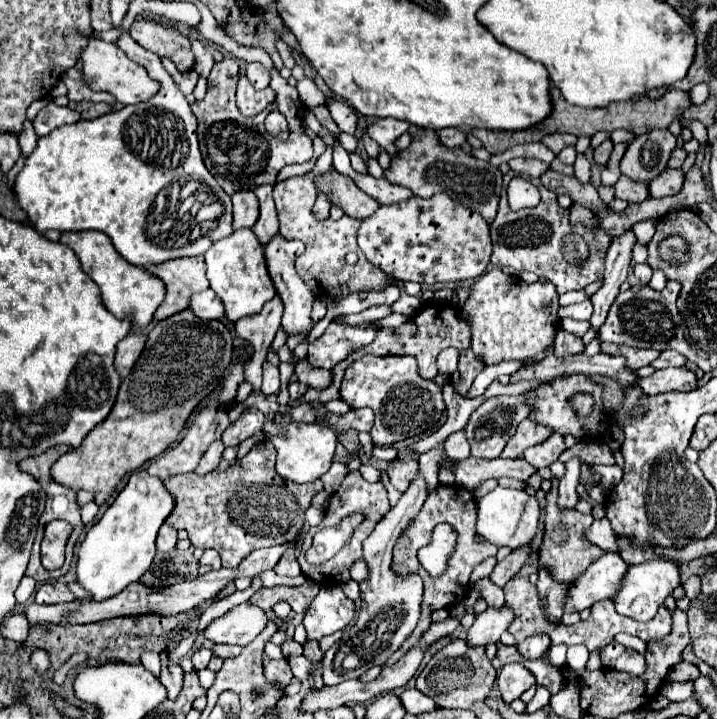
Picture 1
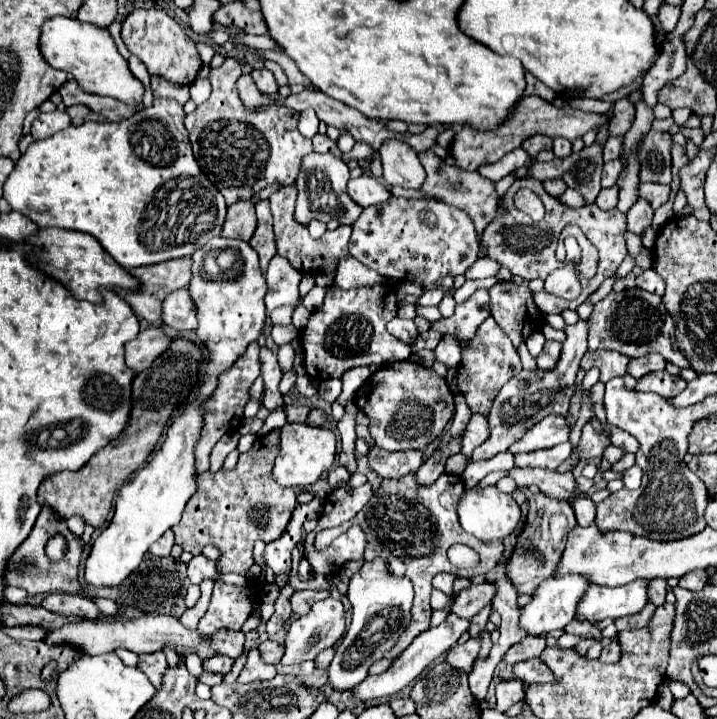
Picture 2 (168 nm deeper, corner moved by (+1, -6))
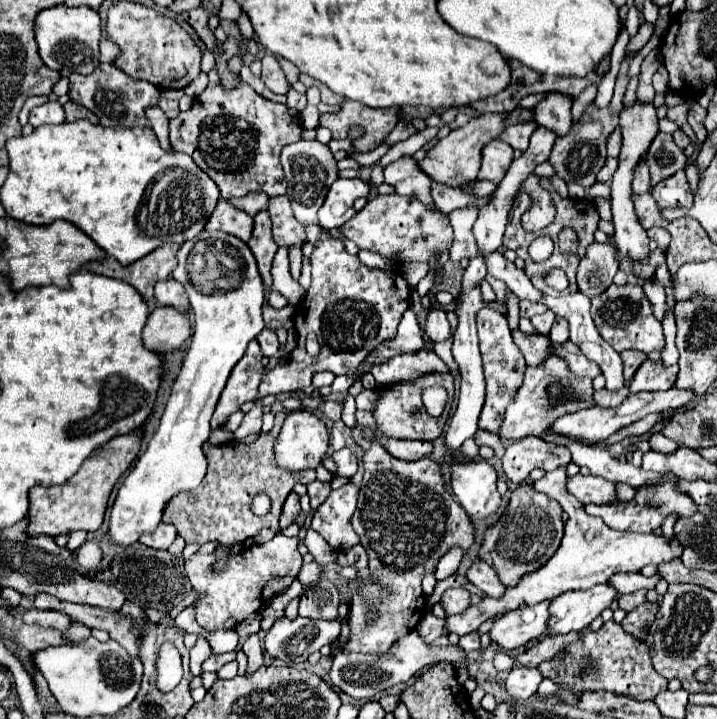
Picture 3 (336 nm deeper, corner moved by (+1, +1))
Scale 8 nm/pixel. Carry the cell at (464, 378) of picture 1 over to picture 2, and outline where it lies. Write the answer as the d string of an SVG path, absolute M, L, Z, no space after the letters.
M490 316L490 318L486 318L484 324L480 324L476 338L468 346L462 348L462 362L460 362L460 370L458 370L458 386L460 386L462 394L466 396L470 410L488 418L488 410L492 408L496 394L520 370L522 370L522 362L520 362L520 356L516 354L516 348L512 346L512 342L504 334L504 330L500 330L500 326L496 326L494 318Z

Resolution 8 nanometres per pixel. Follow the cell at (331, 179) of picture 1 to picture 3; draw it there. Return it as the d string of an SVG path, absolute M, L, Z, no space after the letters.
M298 141L284 147L280 155L286 179L288 179L288 197L292 201L294 217L300 225L316 225L318 223L318 209L322 207L330 185L338 179L336 159L326 143L320 141Z

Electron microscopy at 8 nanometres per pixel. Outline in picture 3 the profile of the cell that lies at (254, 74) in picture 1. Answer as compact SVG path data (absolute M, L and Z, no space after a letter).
M266 53L262 57L262 75L260 75L260 79L274 93L286 93L288 87L290 87L282 69L280 69L280 65L278 65L278 61L276 61L276 57L272 53Z

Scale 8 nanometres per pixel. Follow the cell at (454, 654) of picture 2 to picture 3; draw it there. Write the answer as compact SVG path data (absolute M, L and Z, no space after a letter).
M416 631L408 633L404 639L398 639L396 645L386 653L386 655L362 655L362 653L338 653L334 657L334 665L330 671L332 683L348 693L354 699L370 699L376 693L390 689L398 683L406 683L416 671L420 671L424 665L434 665L434 663L450 663L452 667L458 669L458 683L462 686L468 679L468 661L466 661L466 651L460 645L424 645L420 635Z

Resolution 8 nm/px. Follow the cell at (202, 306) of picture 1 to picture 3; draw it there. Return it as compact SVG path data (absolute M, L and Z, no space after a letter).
M168 279L168 281L160 281L156 283L154 287L156 291L156 301L164 307L172 307L176 309L178 313L188 313L190 305L188 305L188 295L184 291L184 285L180 285L178 281L174 279Z

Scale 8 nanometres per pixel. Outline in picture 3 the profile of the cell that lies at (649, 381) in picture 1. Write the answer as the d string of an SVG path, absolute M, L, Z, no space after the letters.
M644 361L640 369L634 373L630 381L630 391L658 391L658 389L670 389L676 383L678 375L678 365L666 367L664 363L654 363L654 361Z

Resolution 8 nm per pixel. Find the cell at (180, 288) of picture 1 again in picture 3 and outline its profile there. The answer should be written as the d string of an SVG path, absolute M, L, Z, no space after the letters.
M168 243L166 247L160 247L152 251L152 255L146 255L144 259L138 259L136 263L122 265L112 257L106 257L102 263L88 263L86 269L92 273L100 273L106 277L116 277L120 281L126 281L132 285L144 301L152 303L154 299L154 285L158 281L170 279L172 271L176 269L176 253L178 253L176 243Z

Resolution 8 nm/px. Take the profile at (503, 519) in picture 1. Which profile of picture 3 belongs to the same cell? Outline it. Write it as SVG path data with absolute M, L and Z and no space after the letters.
M484 459L452 465L452 493L472 521L488 519L502 507L496 481L496 469Z

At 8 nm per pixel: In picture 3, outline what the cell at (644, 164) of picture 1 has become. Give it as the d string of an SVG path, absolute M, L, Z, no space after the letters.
M660 131L654 137L654 141L648 149L648 155L646 155L652 185L656 185L662 179L668 179L678 169L684 169L686 161L688 161L688 157L684 155L684 151L680 147L676 147L676 143L672 141L672 135Z

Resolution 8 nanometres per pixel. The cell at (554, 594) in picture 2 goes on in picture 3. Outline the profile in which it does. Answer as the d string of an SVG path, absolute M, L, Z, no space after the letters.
M552 599L522 605L516 611L506 613L500 621L490 629L490 639L500 643L502 649L510 651L526 645L530 639L538 639L548 629Z

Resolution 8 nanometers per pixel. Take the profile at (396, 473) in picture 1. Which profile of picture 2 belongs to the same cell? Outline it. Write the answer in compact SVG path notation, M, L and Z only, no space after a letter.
M376 446L368 450L368 464L374 472L382 478L400 478L404 474L416 472L424 462L424 454L420 450L406 450L406 452L386 452Z

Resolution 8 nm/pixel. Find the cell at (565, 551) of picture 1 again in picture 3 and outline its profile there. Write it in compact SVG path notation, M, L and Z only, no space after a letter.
M530 483L520 485L512 491L510 505L506 507L502 519L486 531L480 557L498 571L500 581L506 587L516 587L516 583L526 573L538 571L556 553L562 535L564 535L562 505L550 499L546 493L534 491Z

